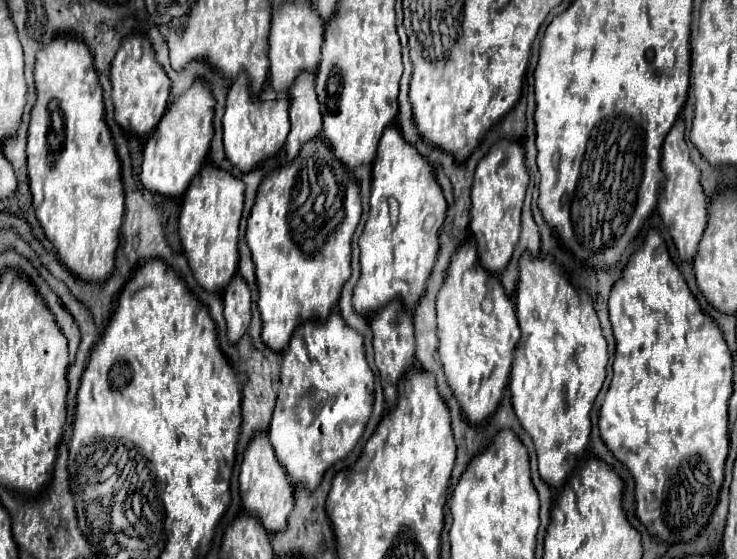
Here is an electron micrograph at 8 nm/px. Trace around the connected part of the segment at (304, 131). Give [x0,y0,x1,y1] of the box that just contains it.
[286,75,322,161]

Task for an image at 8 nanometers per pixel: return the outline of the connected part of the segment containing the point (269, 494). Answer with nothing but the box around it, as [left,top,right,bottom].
[240,433,294,533]

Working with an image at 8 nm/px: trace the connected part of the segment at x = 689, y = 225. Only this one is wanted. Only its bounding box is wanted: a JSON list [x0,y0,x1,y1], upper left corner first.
[658,117,708,261]

